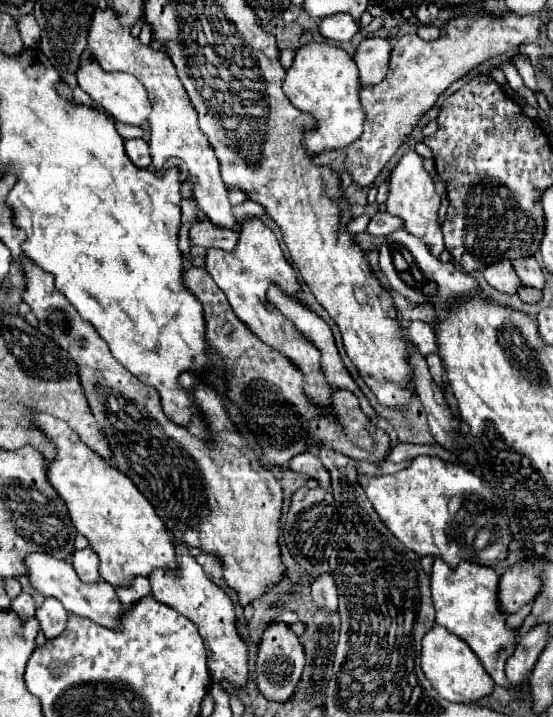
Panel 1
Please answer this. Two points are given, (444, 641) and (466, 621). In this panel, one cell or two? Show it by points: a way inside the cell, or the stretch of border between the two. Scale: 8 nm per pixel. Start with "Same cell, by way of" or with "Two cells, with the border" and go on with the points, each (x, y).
Two cells, with the border (436, 624), (442, 625), (447, 631), (463, 639), (468, 648), (471, 648), (471, 651), (479, 658), (480, 664), (483, 664), (488, 676)

